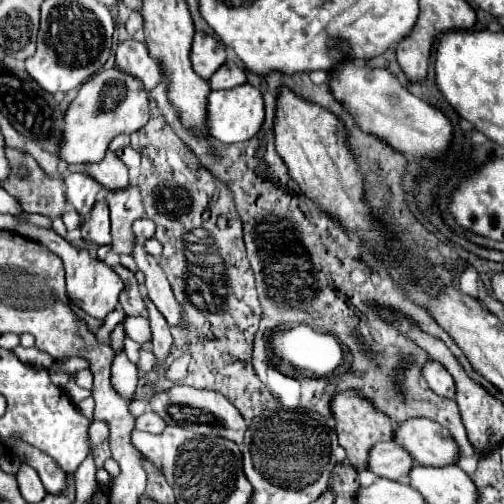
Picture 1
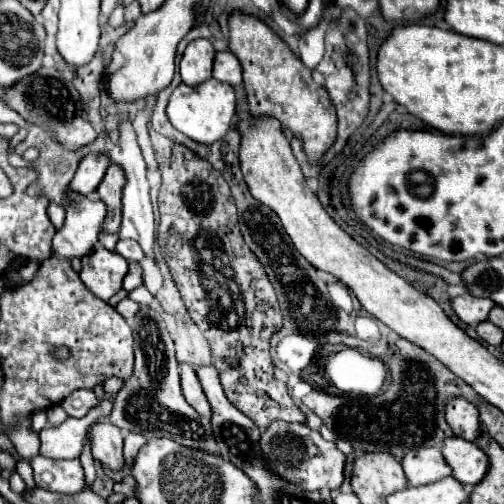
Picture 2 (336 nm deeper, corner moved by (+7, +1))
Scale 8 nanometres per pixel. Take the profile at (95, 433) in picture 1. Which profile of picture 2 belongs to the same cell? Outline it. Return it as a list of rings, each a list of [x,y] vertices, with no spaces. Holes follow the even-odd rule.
[[[180,365],[180,379],[182,379],[182,391],[184,391],[184,397],[186,401],[200,413],[200,415],[206,415],[210,417],[212,415],[212,409],[208,405],[208,399],[204,395],[204,389],[196,377],[196,371],[190,367],[190,365]]]

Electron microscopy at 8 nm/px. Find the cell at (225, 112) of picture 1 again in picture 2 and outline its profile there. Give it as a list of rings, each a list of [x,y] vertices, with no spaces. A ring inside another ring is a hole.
[[[208,79],[196,87],[188,87],[184,83],[180,83],[168,101],[166,107],[168,119],[170,123],[184,133],[186,137],[190,137],[196,143],[204,143],[210,145],[214,141],[220,141],[232,125],[232,117],[236,113],[236,95],[234,95],[234,87],[216,79]]]

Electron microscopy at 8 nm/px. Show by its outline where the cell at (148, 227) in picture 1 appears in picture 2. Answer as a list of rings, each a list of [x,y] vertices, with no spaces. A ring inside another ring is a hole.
[[[120,239],[116,243],[116,247],[114,247],[114,253],[122,255],[126,261],[136,261],[138,263],[138,261],[144,259],[144,253],[142,253],[140,245],[136,241],[132,241],[132,239]]]

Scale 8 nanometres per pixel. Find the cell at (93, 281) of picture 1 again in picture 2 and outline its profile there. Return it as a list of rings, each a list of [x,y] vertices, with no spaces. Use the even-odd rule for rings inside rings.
[[[98,245],[90,257],[82,259],[82,283],[102,301],[108,301],[122,289],[122,279],[128,273],[128,261],[124,257]]]

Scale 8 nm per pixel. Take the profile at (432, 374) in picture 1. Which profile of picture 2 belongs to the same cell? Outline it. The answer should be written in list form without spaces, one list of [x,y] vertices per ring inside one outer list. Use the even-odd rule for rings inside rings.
[[[456,397],[446,405],[446,421],[452,427],[456,437],[462,437],[472,443],[480,437],[482,421],[478,409],[462,397]]]

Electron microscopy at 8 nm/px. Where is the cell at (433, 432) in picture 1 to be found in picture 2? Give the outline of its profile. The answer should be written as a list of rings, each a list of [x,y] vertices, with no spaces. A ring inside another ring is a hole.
[[[460,437],[446,439],[442,445],[442,455],[446,463],[452,467],[452,475],[460,483],[470,487],[478,485],[490,469],[488,455],[474,443],[462,441]]]

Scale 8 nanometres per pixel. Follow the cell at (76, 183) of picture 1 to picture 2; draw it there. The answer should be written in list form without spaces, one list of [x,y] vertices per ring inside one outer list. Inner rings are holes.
[[[92,153],[92,155],[86,155],[80,161],[80,165],[78,165],[74,179],[70,181],[70,187],[76,189],[82,195],[94,193],[96,187],[100,185],[100,181],[102,181],[102,177],[104,177],[108,165],[110,165],[108,153]]]

